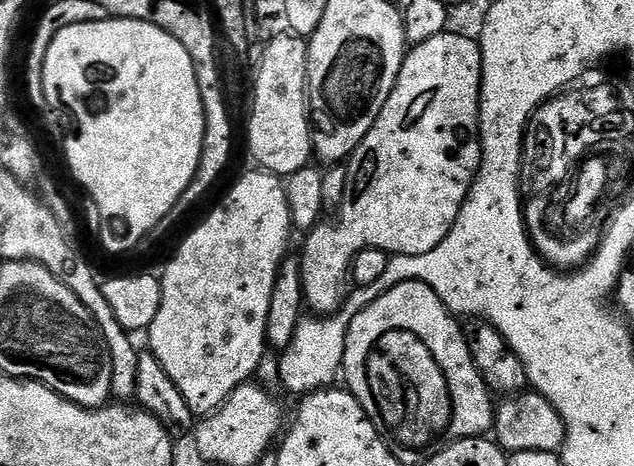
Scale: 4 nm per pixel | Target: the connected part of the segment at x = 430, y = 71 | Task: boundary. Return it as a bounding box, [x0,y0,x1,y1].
[325,30,481,257]

